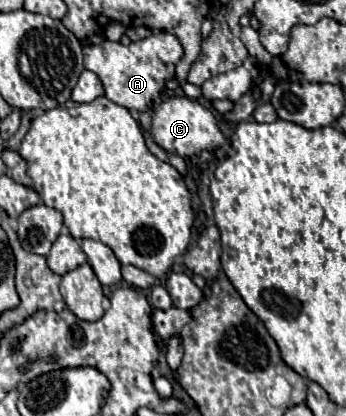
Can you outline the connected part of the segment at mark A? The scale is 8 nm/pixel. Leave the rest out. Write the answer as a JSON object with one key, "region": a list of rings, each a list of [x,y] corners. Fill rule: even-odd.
{"region":[[[154,33],[146,39],[134,41],[130,45],[122,43],[112,43],[112,41],[102,41],[100,45],[88,45],[84,47],[84,67],[94,71],[102,85],[104,85],[104,95],[112,101],[118,103],[126,109],[136,109],[136,111],[146,111],[152,101],[160,95],[164,89],[164,83],[174,77],[174,65],[182,57],[182,45],[180,41],[170,35],[170,33]]]}

